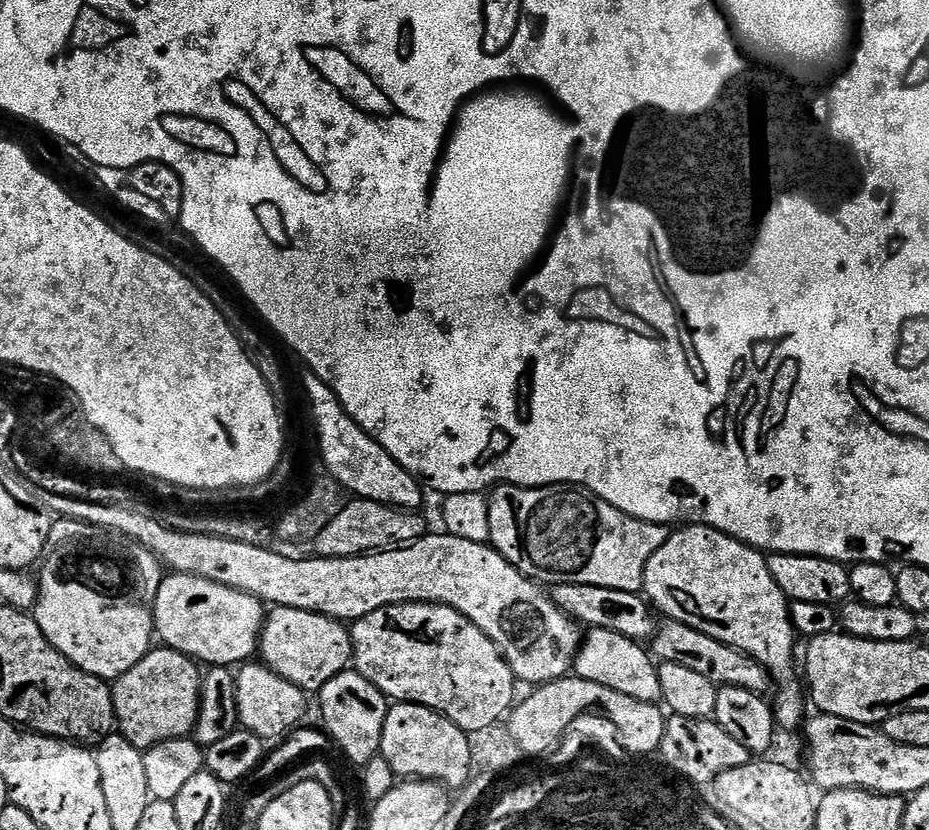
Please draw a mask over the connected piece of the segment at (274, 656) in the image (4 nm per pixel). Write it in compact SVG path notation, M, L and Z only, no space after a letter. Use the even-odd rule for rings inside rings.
M273 607L264 617L258 656L265 667L306 694L316 694L330 678L352 664L352 633L341 621L317 612Z

